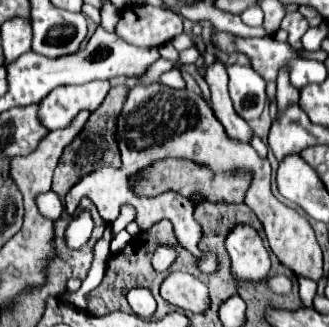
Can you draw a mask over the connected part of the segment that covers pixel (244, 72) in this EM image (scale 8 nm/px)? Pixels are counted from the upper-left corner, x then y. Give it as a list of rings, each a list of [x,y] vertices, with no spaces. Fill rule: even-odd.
[[[226,66],[230,98],[236,112],[248,122],[262,114],[266,106],[266,82],[250,66]]]

